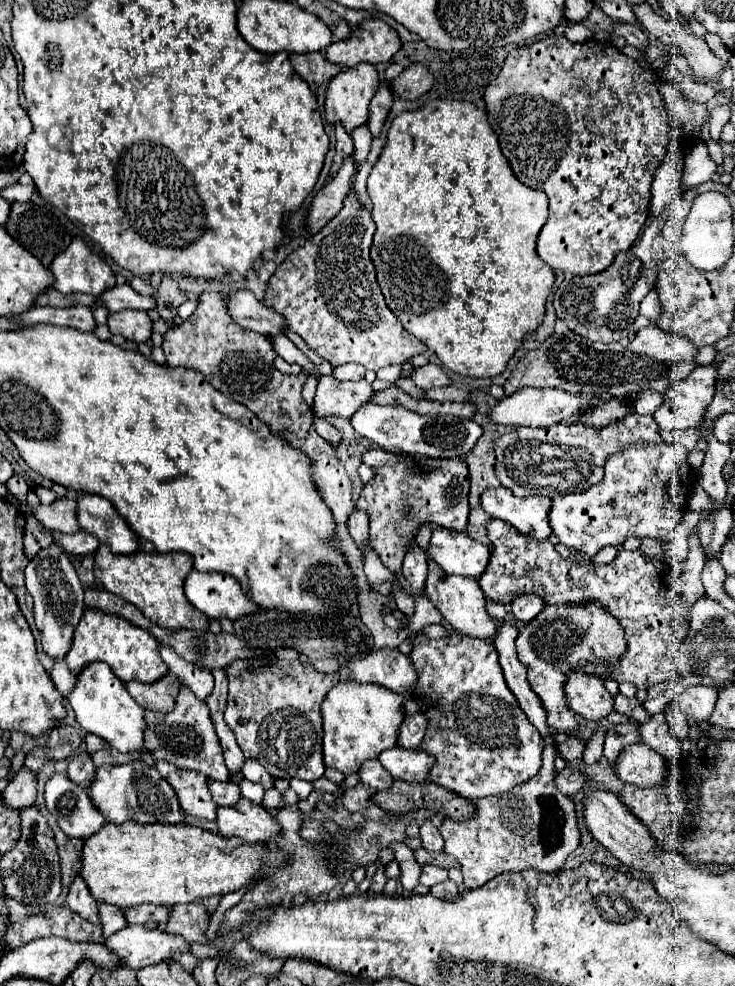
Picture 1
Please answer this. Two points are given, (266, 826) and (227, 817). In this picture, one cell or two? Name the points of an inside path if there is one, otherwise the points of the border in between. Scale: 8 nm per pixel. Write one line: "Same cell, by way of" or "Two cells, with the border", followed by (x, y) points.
Same cell, by way of (265, 825)

